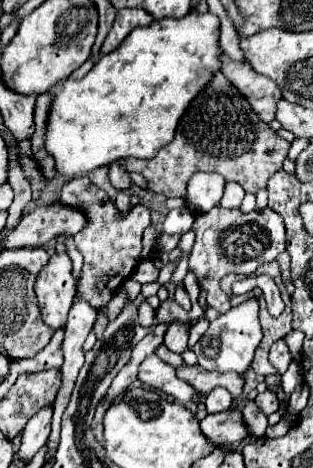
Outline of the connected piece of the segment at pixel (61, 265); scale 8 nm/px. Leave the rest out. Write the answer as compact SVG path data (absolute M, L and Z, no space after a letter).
M55 254L49 258L37 274L35 294L43 322L51 328L63 328L75 298L75 278L71 272L71 258L67 254Z

